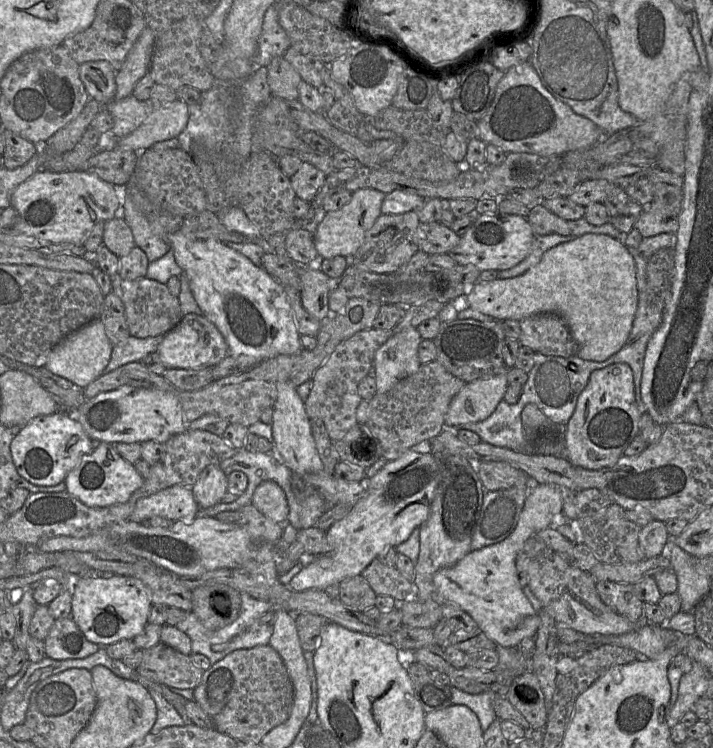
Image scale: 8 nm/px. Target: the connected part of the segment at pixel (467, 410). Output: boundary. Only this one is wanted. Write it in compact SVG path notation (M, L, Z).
M507 370L465 383L451 400L445 426L457 427L487 419L503 400L508 385Z

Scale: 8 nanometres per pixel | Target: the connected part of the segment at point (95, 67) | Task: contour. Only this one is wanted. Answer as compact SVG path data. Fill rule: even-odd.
M104 60L88 61L79 65L79 76L90 99L101 104L114 100L116 71Z

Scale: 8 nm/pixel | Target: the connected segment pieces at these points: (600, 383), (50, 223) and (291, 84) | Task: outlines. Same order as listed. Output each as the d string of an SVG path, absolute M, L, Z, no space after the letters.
M616 363L594 370L563 429L565 458L572 465L588 470L614 466L639 434L641 416L635 400L633 372L628 364Z
M40 170L21 183L11 195L16 211L12 229L51 243L83 246L93 227L115 217L123 218L125 186L114 186L85 171L52 172Z
M277 56L267 66L267 82L271 95L286 101L298 100L301 76L282 56Z

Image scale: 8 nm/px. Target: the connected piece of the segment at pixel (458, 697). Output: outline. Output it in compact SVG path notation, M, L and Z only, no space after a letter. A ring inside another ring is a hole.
M451 687L451 695L452 705L465 705L477 715L483 732L497 718L494 711L495 700L503 697L493 691L469 694L455 687Z

